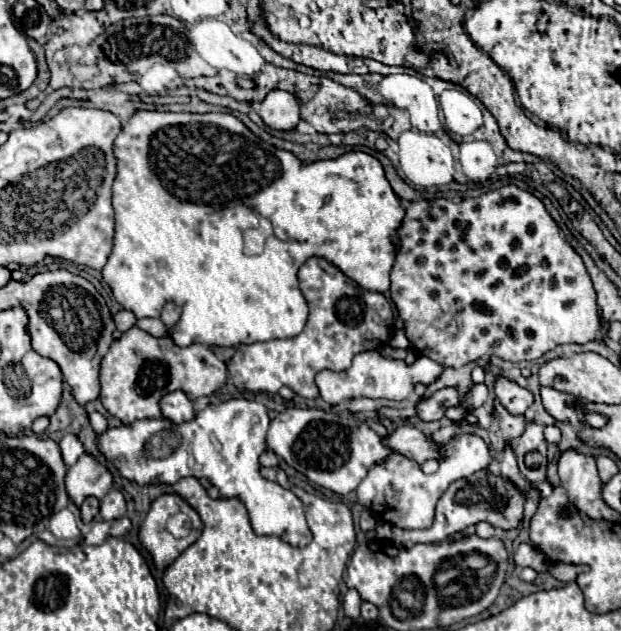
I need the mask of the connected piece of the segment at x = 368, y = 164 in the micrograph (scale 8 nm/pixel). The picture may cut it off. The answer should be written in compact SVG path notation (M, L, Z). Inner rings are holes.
M135 111L135 113L131 115L131 119L129 119L129 121L123 125L123 129L119 131L119 135L117 135L117 139L115 139L115 143L113 143L113 153L115 153L115 159L117 159L117 175L115 175L115 181L113 181L115 235L113 235L113 251L111 251L111 255L109 255L109 261L107 261L105 267L103 267L103 281L113 289L113 295L115 295L115 299L117 299L117 303L123 305L127 311L131 311L137 319L143 319L143 317L159 317L159 309L163 309L163 305L165 305L167 301L173 301L175 305L179 305L179 307L183 309L181 319L179 319L179 323L177 323L177 327L175 327L175 343L177 343L179 347L187 347L187 345L191 345L191 343L205 343L205 345L231 347L231 345L241 345L241 343L271 341L271 339L283 339L283 337L295 337L295 335L299 335L299 333L303 331L303 325L307 323L307 301L305 301L305 297L303 297L301 291L299 291L297 269L299 269L299 265L303 265L303 261L307 261L307 257L313 257L313 255L321 255L321 257L325 257L327 261L331 261L333 265L337 265L343 273L347 273L347 277L351 277L357 285L361 285L361 287L367 289L367 291L375 291L375 293L387 293L387 291L389 291L389 273L391 273L391 267L393 267L393 263L395 263L395 255L397 255L397 245L395 245L395 243L399 241L399 239L397 239L397 229L401 227L401 221L403 221L403 217L405 217L405 209L401 207L399 197L393 193L389 181L385 179L383 165L379 163L379 159L375 159L375 157L371 157L371 155L367 155L367 153L363 153L363 151L351 151L351 153L345 153L345 155L341 155L341 157L337 157L337 159L331 159L331 161L315 161L315 163L311 163L311 165L303 165L303 163L301 163L295 155L291 155L289 151L275 149L275 147L271 147L269 143L265 143L263 139L259 139L257 135L253 135L253 133L251 133L251 131L249 131L249 129L237 119L237 117L233 117L233 115L229 115L229 113L205 113L205 115L193 115L193 113L159 113L159 111ZM251 207L253 207L261 217L267 217L267 219L271 221L271 227L273 227L273 231L275 231L275 237L269 237L269 239L267 239L267 243L265 243L265 247L263 247L263 253L261 253L259 257L237 257L237 255L243 253L243 231L259 227L259 215L257 215ZM191 243L193 243L193 245L199 245L199 249L203 249L203 257L207 257L207 259L199 259L199 249L193 247Z

